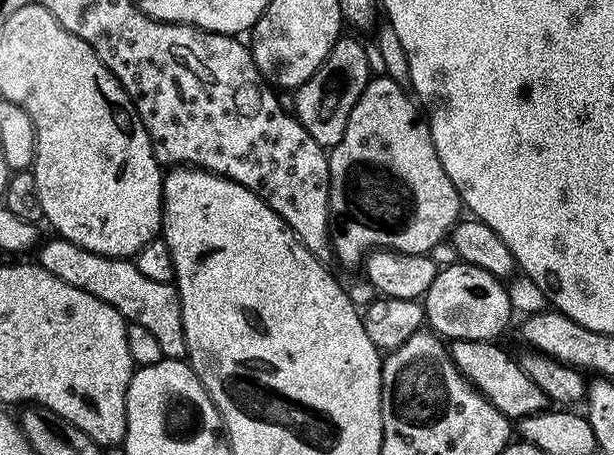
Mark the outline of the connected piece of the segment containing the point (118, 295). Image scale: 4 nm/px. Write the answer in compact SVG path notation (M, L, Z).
M45 238L39 244L40 266L54 273L54 277L62 277L62 281L98 297L98 301L106 301L106 305L118 309L120 316L128 323L142 325L142 329L147 329L157 339L164 358L187 360L180 294L171 282L152 281L131 258L111 259L105 255L90 253L90 249L82 249L65 239L51 238Z

